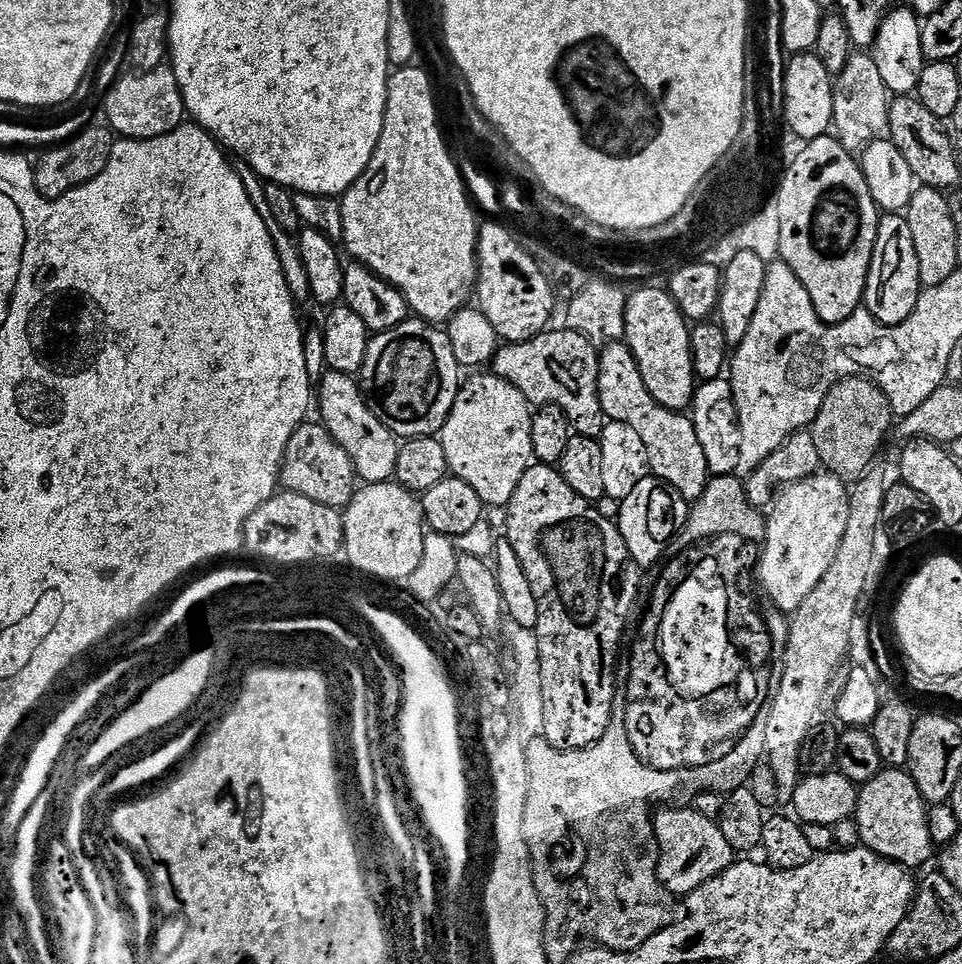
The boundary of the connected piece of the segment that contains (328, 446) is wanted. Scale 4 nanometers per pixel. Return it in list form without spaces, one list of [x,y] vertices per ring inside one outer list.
[[[320,422],[301,426],[290,438],[284,451],[282,465],[282,484],[287,491],[297,492],[319,504],[329,503],[328,483],[332,480],[332,468],[340,471],[341,505],[348,505],[358,489],[358,477],[352,466],[352,459],[344,453],[343,448],[336,444],[330,433]]]

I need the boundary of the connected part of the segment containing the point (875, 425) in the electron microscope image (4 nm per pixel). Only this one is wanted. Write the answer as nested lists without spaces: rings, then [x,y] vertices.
[[[851,376],[838,381],[808,428],[815,440],[821,467],[845,482],[858,480],[877,461],[875,458],[892,428],[892,420],[894,413],[887,396],[869,377]]]

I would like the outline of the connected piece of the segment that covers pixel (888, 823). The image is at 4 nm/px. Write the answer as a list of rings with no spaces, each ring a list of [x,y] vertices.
[[[899,767],[881,770],[859,789],[854,813],[856,828],[860,831],[859,843],[909,870],[922,867],[932,856],[932,828],[928,825],[929,809],[926,807],[930,799],[932,796],[925,801],[920,795],[911,771]]]

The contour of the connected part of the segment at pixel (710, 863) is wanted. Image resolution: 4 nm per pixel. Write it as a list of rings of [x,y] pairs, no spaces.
[[[678,808],[659,811],[653,819],[658,849],[657,876],[667,895],[683,898],[728,869],[734,862],[734,851],[713,819],[694,810],[674,809]]]

